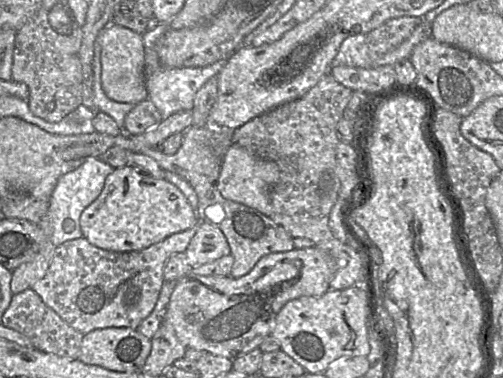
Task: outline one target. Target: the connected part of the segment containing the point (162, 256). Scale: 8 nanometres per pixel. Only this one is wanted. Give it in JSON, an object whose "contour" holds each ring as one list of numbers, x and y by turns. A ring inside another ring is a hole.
{"contour":[[197,226,170,235,145,249,113,252,92,245,84,237,69,240,54,249,44,278,31,289,66,323,83,335,109,327,137,329,154,310,164,279,168,258,184,253]]}

